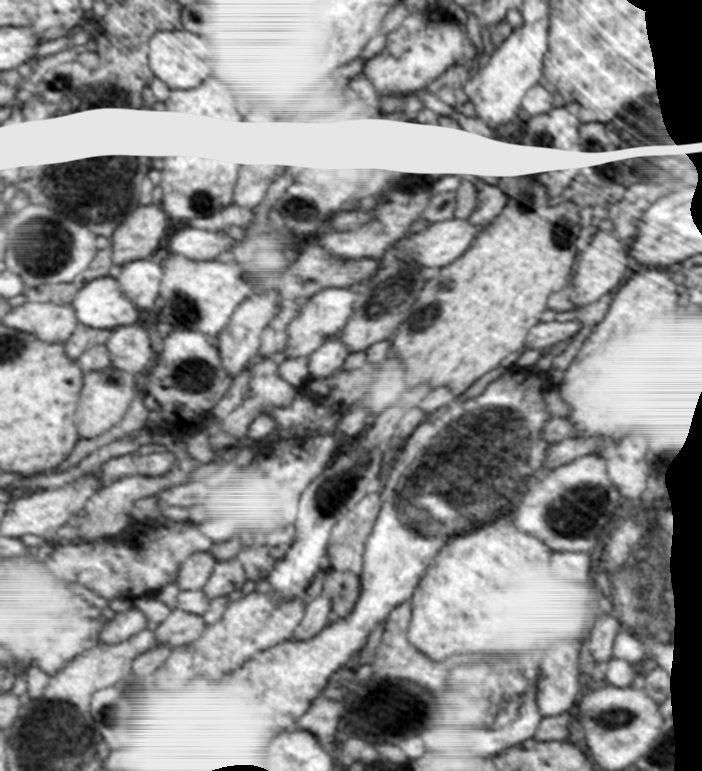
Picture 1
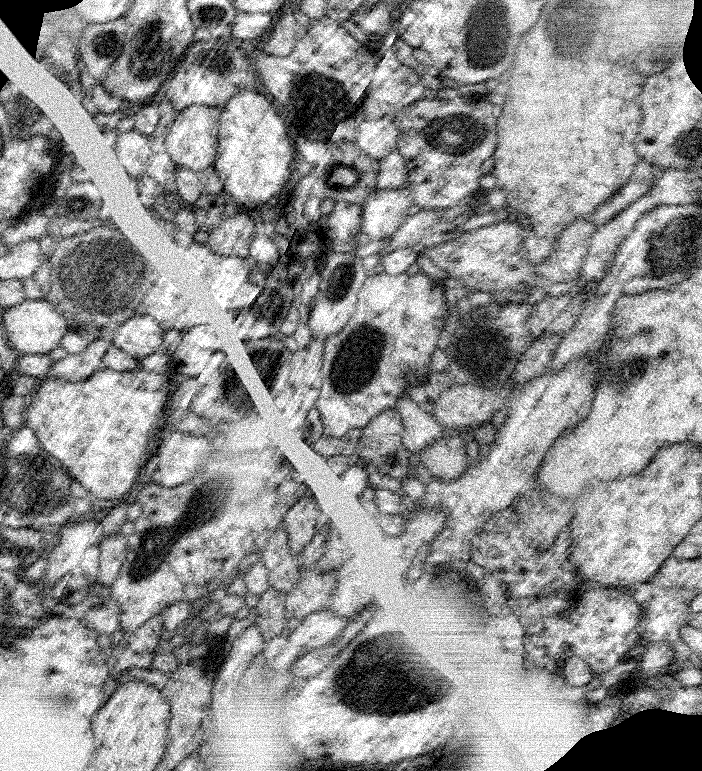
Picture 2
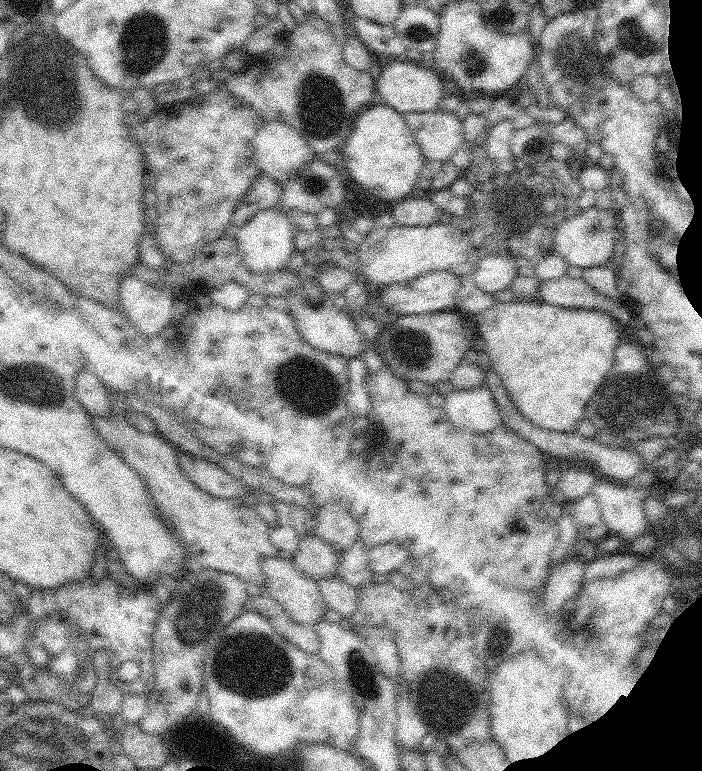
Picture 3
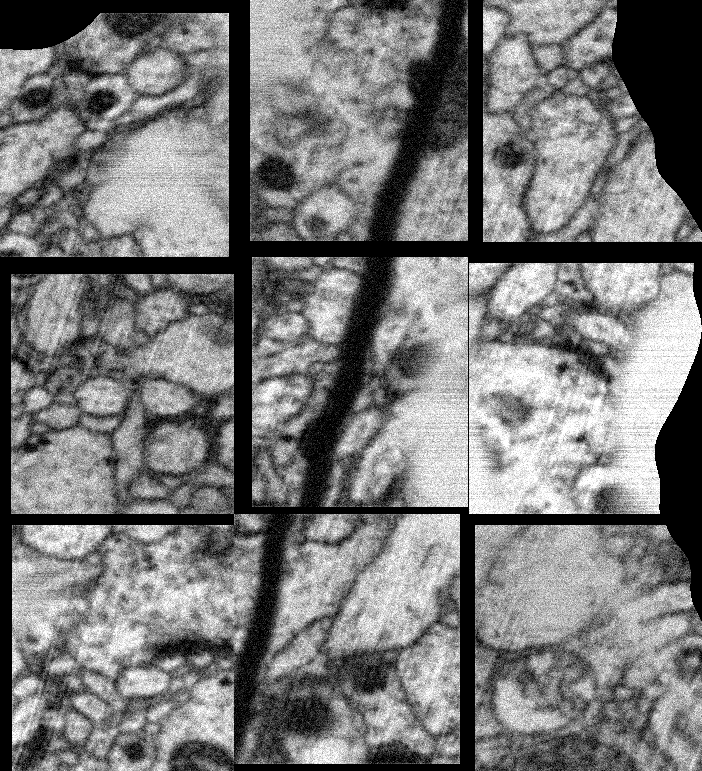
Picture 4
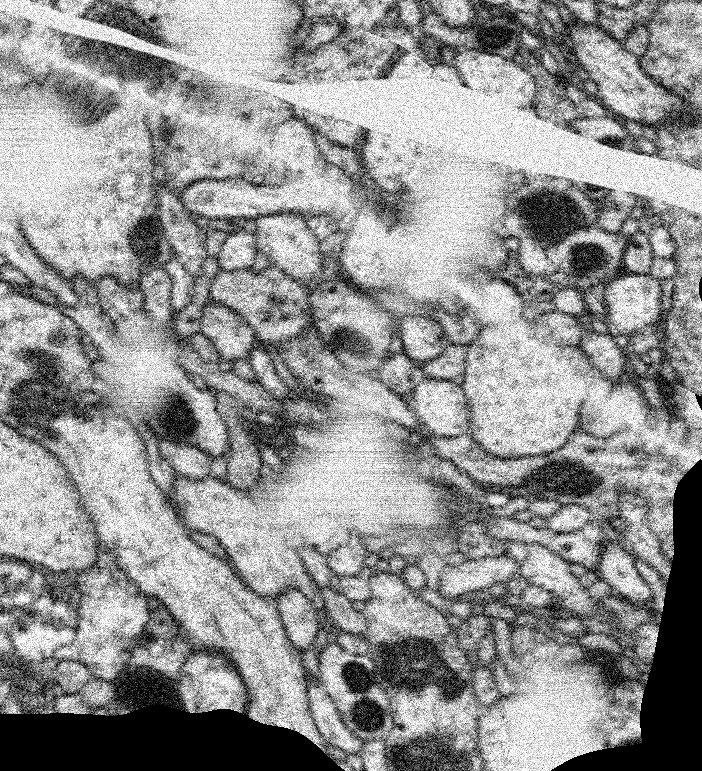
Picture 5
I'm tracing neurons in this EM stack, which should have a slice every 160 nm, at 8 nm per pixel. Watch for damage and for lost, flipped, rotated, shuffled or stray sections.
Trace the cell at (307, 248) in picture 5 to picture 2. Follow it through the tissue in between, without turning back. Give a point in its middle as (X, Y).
(385, 213)

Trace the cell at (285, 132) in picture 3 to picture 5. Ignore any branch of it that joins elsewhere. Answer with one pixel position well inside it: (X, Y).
(295, 142)

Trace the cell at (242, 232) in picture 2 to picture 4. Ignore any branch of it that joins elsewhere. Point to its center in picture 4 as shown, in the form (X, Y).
(164, 306)

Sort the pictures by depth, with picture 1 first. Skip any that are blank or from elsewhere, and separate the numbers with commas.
1, 5, 4, 3, 2

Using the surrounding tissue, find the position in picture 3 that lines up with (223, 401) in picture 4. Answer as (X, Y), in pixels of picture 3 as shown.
(381, 307)

